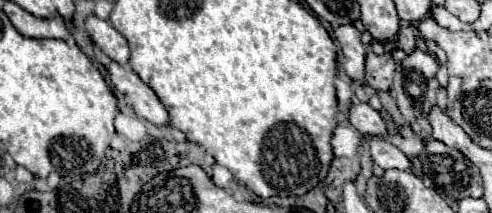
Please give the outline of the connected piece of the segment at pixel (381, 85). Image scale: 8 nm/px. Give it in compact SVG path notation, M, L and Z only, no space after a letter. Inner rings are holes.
M401 49L385 53L383 57L375 53L367 53L365 57L365 85L377 91L387 91L393 81L393 73L397 63L405 57Z

